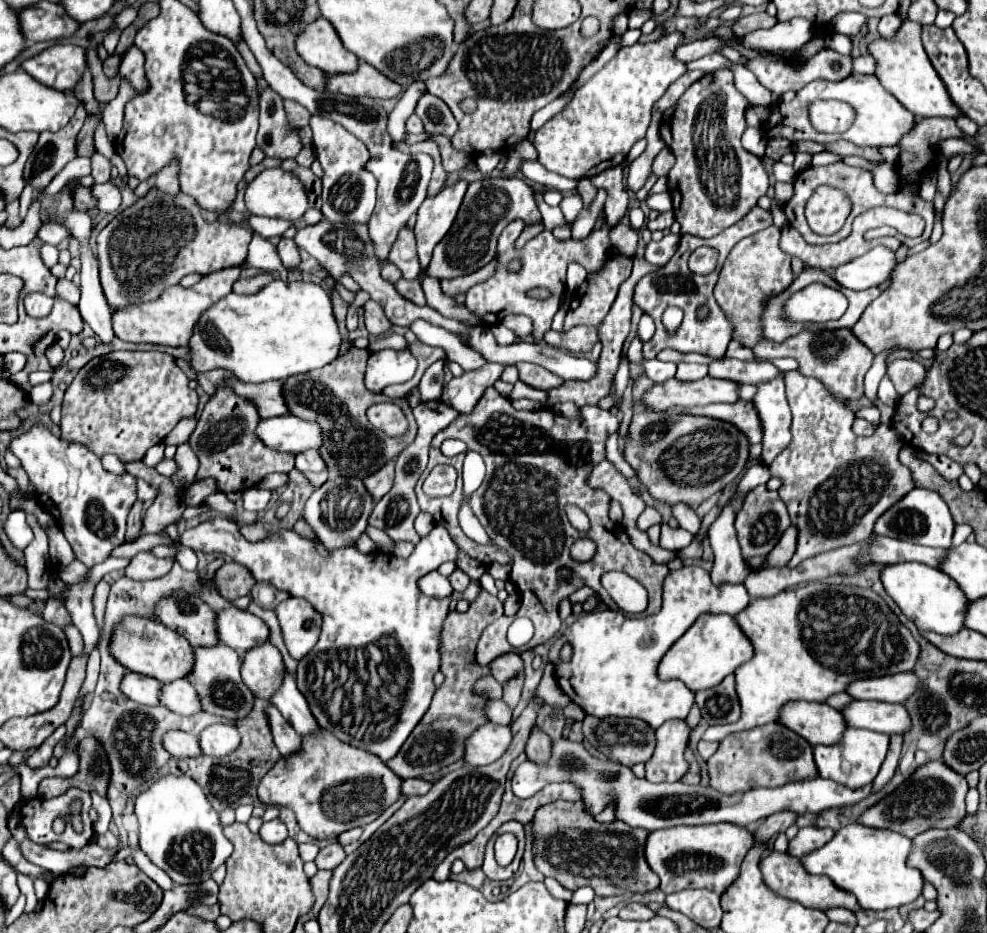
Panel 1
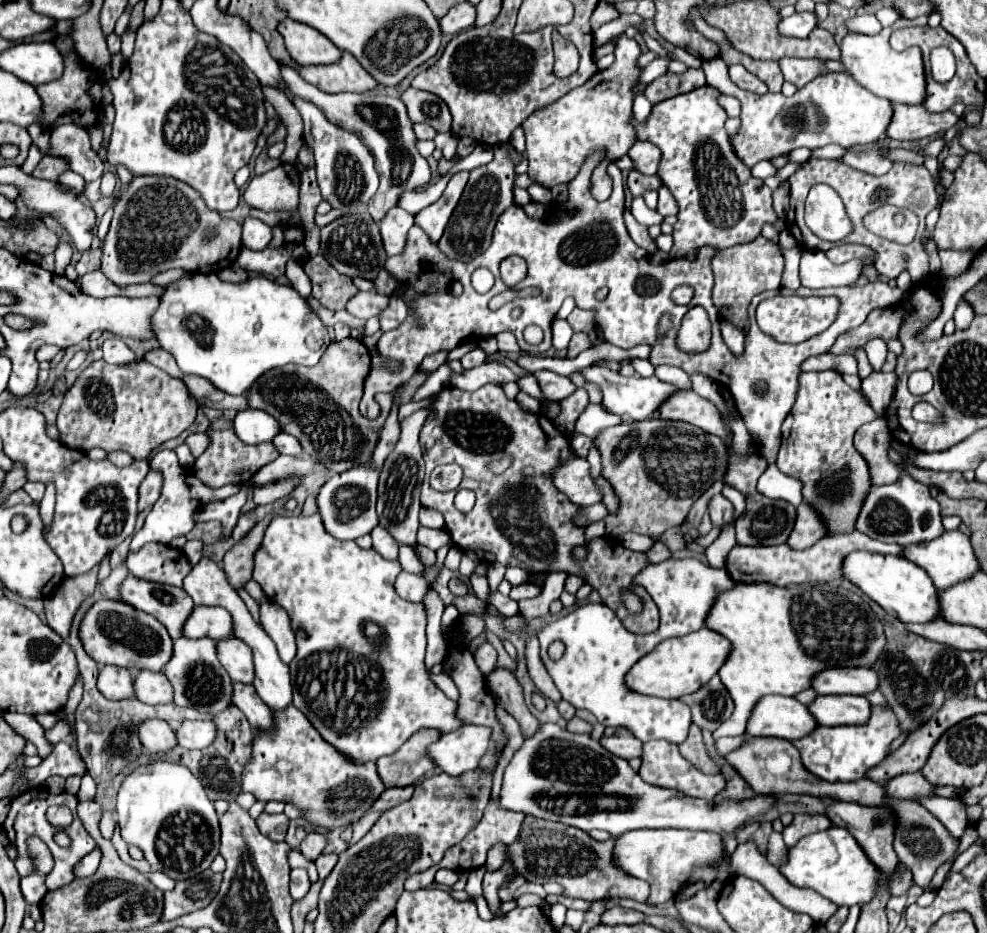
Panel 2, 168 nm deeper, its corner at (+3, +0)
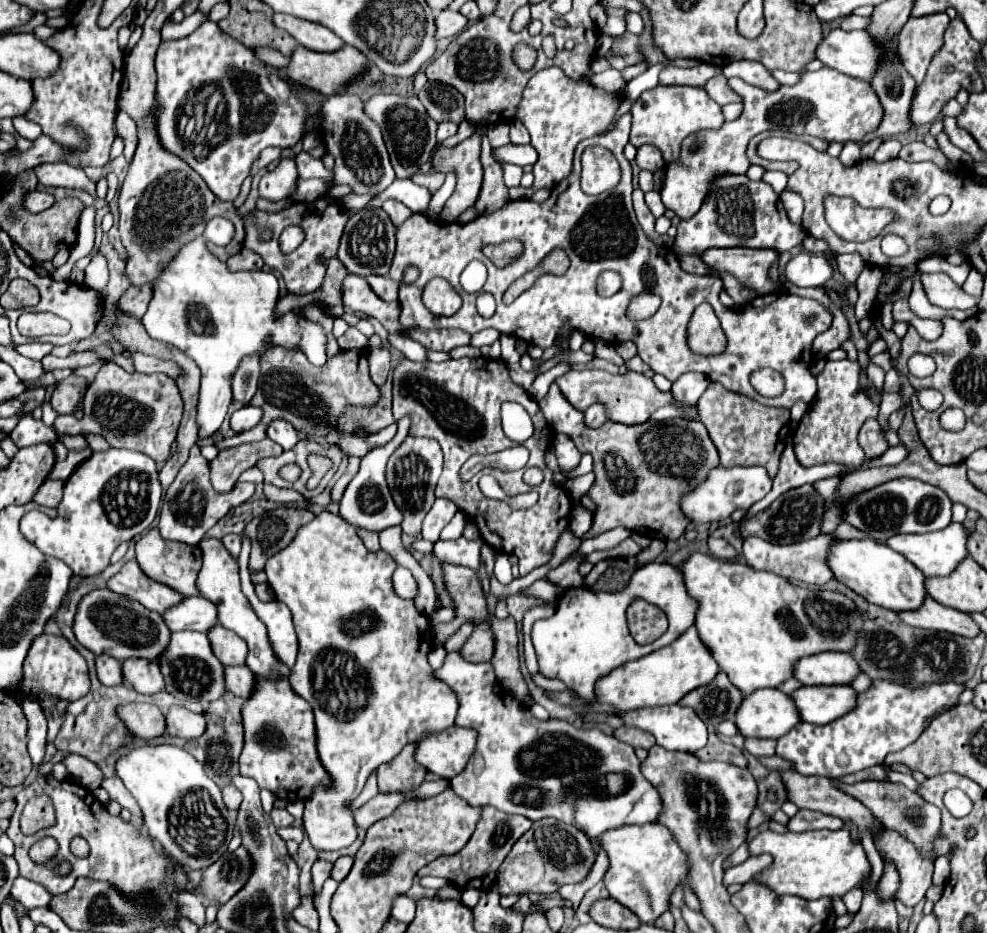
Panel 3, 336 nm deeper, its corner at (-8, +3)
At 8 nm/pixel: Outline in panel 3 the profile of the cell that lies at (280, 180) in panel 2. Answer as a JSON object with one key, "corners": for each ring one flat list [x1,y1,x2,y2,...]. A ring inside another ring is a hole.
{"corners":[[282,159,274,171,268,171,258,185,260,197,268,201,282,201,294,195,298,181,298,171,294,159]]}

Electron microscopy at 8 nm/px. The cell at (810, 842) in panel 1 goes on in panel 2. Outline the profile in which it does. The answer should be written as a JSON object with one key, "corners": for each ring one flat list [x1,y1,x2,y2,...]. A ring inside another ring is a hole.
{"corners":[[795,814,793,822,783,830,783,840,787,846,797,844,803,836,815,834,831,828,831,820,827,816,811,816,811,814]]}

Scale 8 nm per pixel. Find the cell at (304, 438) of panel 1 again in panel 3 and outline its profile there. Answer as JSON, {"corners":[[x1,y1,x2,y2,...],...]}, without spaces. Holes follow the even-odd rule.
{"corners":[[246,405,238,411,232,413,232,419,230,419,230,427,236,431,236,433,242,433,242,431,248,431,252,427,256,427,264,417,264,409,258,409,258,407,252,407,252,405]]}

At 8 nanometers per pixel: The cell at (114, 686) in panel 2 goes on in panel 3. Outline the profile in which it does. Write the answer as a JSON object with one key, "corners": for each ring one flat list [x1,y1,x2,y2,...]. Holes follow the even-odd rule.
{"corners":[[98,655,96,657,96,671,100,683,112,687,112,685,124,685,124,673,122,673,122,661,108,657,108,655]]}

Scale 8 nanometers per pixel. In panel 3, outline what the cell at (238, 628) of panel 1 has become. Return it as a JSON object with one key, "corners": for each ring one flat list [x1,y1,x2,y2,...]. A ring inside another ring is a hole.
{"corners":[[194,595,194,597,184,597,184,601,172,609,168,609,168,613,164,613,166,625,172,631,200,631,200,633,208,633,214,625,218,625,216,619,216,607,212,605,212,601]]}

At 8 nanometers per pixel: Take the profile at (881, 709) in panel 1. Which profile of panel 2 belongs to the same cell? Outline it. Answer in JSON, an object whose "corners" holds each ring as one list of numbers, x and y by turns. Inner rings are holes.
{"corners":[[817,696,807,710,819,726,865,724,871,704,865,696]]}

